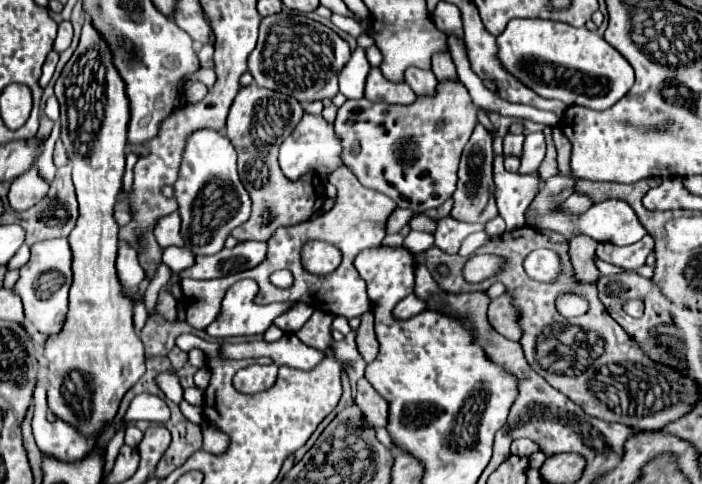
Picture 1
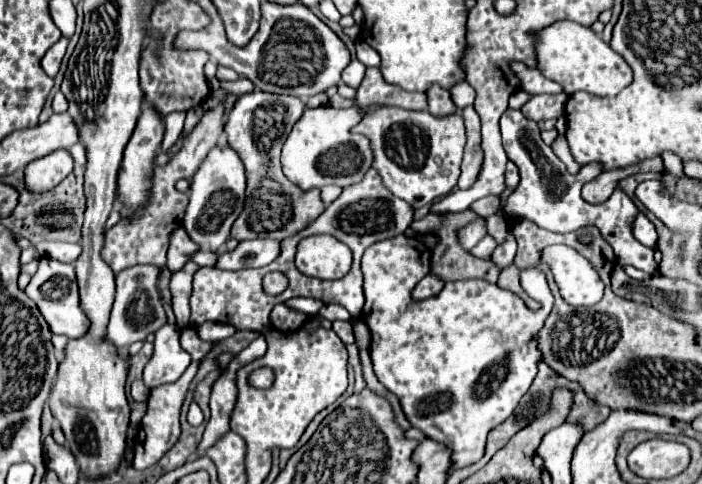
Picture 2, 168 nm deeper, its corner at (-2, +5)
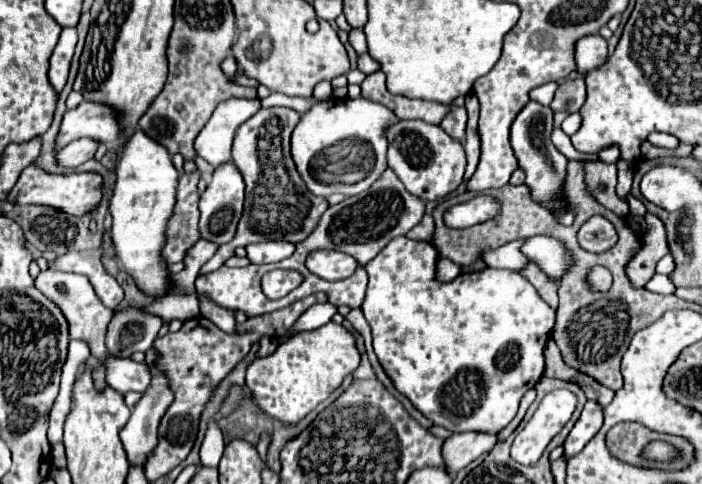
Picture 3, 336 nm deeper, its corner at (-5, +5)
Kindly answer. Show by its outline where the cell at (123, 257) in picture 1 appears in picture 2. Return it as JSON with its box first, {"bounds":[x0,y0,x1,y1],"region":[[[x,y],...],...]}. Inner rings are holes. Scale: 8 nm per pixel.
{"bounds":[107,265,167,347],"region":[[[135,265],[135,267],[123,269],[123,273],[117,275],[117,281],[115,281],[117,293],[111,309],[111,319],[107,325],[107,339],[113,345],[129,347],[135,341],[145,341],[147,335],[155,333],[167,323],[167,315],[157,293],[159,272],[159,267],[155,265]]]}

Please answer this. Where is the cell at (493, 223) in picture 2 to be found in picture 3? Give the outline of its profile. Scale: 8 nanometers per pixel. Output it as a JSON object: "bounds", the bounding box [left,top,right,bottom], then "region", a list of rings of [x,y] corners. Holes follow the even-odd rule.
{"bounds":[522,237,570,277],"region":[[[528,237],[522,243],[522,253],[534,261],[544,273],[562,277],[562,271],[566,271],[570,263],[570,255],[566,253],[564,245],[560,241],[554,241],[552,237]]]}

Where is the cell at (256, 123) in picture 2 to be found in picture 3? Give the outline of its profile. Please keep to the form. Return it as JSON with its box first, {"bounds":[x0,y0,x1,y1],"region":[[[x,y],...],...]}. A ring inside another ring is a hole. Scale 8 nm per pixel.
{"bounds":[200,107,328,275],"region":[[[270,107],[260,109],[248,121],[244,121],[234,135],[232,159],[240,169],[246,183],[246,201],[244,213],[238,223],[236,237],[220,245],[216,255],[200,269],[200,275],[216,271],[228,257],[234,255],[236,247],[246,247],[256,241],[290,241],[298,243],[302,239],[282,239],[282,237],[308,237],[312,229],[318,225],[322,213],[328,209],[328,201],[324,197],[312,195],[304,181],[298,177],[294,169],[294,161],[290,157],[290,135],[300,119],[300,113],[288,107]]]}

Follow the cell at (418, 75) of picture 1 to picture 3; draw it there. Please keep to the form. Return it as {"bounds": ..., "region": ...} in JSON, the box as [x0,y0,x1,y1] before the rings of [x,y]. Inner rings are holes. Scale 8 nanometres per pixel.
{"bounds":[440,107,466,141],"region":[[[450,107],[450,113],[442,119],[440,127],[458,141],[464,141],[464,129],[466,129],[466,109],[464,107]]]}

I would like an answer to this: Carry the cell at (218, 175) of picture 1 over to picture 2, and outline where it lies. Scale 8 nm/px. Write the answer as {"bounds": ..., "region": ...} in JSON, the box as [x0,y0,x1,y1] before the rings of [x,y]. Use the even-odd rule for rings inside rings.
{"bounds":[183,147,245,251],"region":[[[213,147],[191,183],[191,201],[187,205],[183,227],[187,235],[211,251],[219,251],[229,239],[233,221],[239,217],[245,201],[245,169],[239,155],[231,147]]]}

